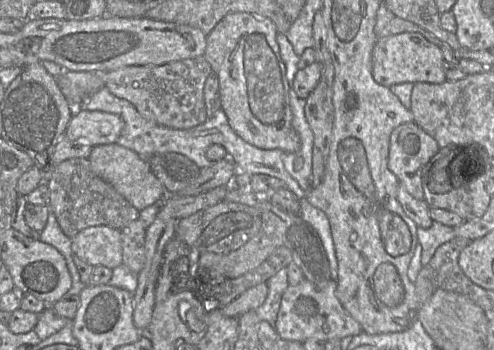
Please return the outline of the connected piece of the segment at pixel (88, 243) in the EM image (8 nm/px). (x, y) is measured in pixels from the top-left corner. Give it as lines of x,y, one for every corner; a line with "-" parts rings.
92,226
71,239
74,255
85,263
110,269
123,264
120,229

